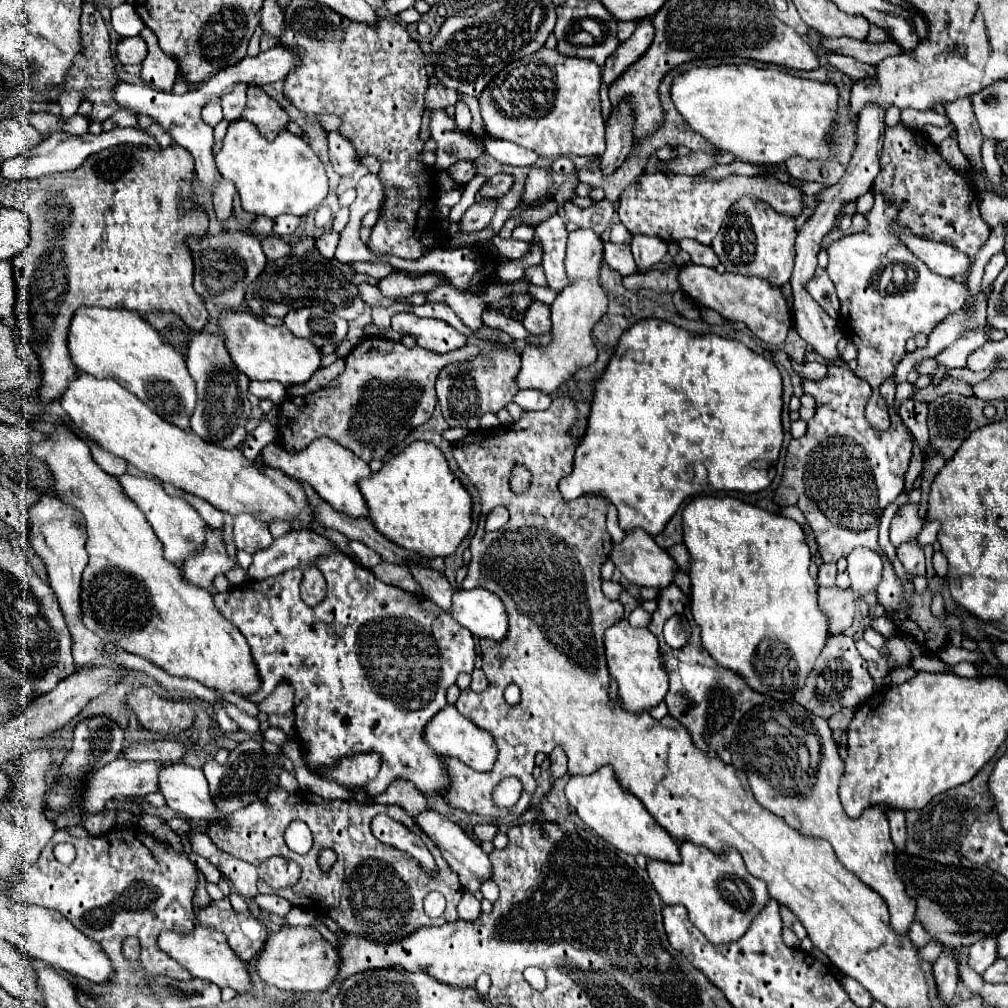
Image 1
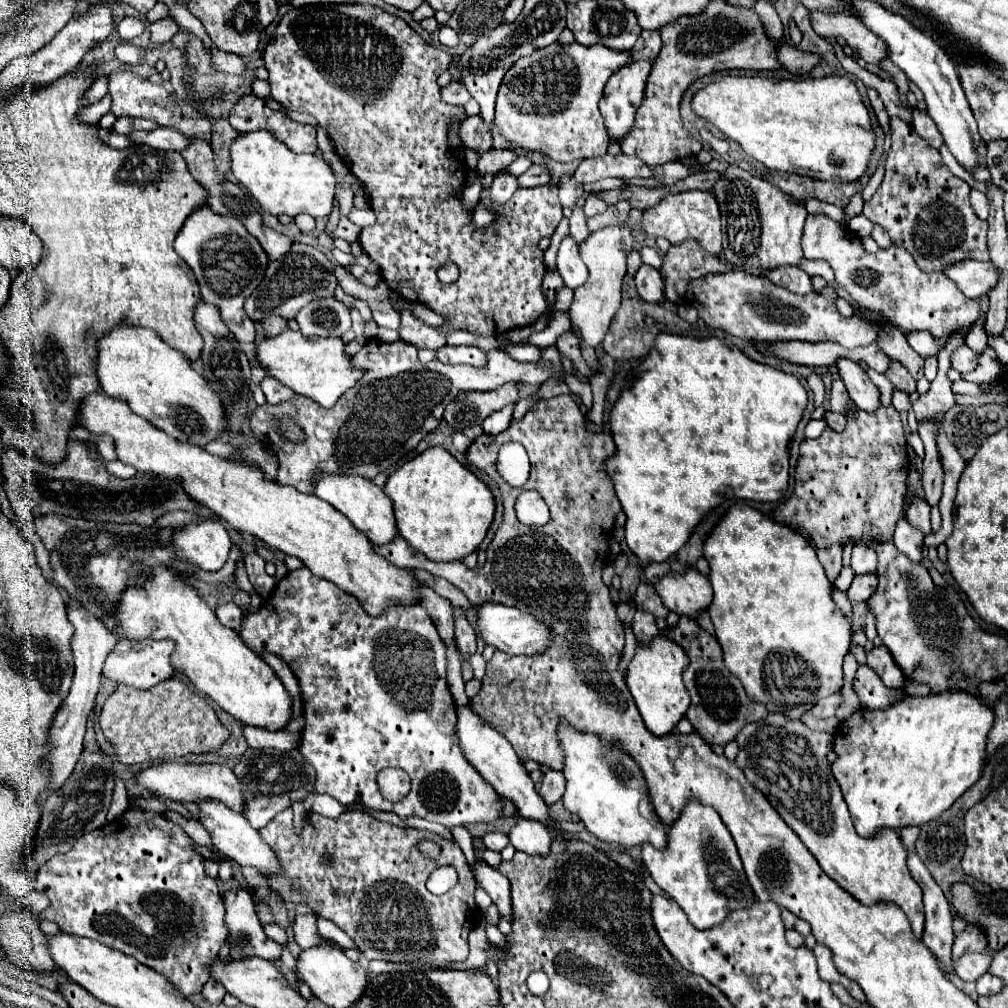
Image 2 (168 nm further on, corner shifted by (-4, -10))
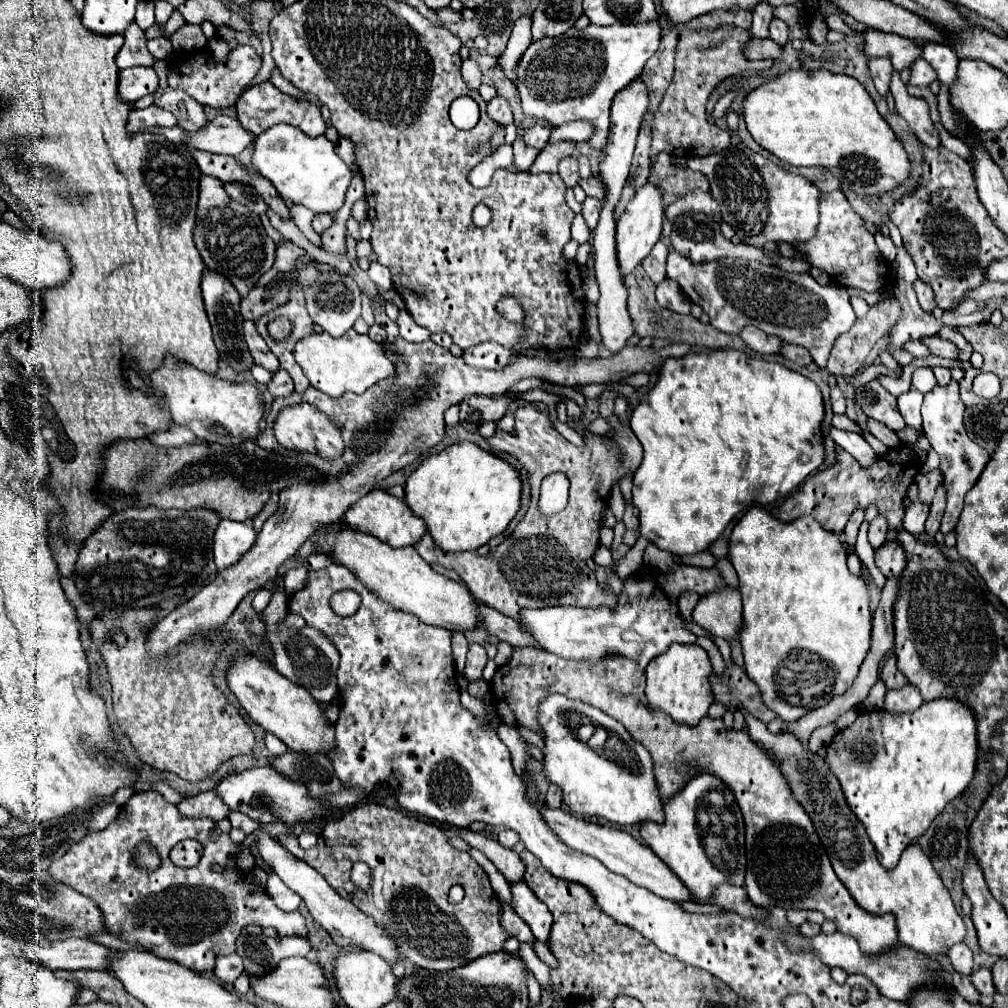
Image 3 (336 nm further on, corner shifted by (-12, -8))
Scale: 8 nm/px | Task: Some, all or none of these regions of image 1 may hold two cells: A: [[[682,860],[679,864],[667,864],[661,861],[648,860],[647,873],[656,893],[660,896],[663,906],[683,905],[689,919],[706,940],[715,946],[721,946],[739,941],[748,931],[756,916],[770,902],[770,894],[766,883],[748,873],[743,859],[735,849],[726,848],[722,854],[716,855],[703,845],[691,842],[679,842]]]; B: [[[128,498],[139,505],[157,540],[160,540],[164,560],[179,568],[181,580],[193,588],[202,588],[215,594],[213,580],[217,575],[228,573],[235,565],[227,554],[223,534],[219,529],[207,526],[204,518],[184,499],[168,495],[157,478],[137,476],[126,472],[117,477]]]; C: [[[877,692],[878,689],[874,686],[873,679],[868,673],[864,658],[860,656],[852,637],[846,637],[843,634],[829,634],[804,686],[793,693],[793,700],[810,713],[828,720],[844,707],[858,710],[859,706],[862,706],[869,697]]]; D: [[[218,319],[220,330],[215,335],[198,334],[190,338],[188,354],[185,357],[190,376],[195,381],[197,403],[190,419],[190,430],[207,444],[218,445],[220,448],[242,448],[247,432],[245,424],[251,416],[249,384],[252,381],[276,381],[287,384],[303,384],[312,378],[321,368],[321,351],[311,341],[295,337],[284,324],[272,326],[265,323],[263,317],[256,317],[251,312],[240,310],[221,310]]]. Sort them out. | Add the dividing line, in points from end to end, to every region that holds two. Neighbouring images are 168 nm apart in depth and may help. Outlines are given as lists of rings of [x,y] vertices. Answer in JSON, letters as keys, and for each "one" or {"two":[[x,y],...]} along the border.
{"A":"one","B":{"two":[[206,525],[202,544],[178,567]]},"C":"one","D":{"two":[[218,333],[232,365],[250,381]]}}

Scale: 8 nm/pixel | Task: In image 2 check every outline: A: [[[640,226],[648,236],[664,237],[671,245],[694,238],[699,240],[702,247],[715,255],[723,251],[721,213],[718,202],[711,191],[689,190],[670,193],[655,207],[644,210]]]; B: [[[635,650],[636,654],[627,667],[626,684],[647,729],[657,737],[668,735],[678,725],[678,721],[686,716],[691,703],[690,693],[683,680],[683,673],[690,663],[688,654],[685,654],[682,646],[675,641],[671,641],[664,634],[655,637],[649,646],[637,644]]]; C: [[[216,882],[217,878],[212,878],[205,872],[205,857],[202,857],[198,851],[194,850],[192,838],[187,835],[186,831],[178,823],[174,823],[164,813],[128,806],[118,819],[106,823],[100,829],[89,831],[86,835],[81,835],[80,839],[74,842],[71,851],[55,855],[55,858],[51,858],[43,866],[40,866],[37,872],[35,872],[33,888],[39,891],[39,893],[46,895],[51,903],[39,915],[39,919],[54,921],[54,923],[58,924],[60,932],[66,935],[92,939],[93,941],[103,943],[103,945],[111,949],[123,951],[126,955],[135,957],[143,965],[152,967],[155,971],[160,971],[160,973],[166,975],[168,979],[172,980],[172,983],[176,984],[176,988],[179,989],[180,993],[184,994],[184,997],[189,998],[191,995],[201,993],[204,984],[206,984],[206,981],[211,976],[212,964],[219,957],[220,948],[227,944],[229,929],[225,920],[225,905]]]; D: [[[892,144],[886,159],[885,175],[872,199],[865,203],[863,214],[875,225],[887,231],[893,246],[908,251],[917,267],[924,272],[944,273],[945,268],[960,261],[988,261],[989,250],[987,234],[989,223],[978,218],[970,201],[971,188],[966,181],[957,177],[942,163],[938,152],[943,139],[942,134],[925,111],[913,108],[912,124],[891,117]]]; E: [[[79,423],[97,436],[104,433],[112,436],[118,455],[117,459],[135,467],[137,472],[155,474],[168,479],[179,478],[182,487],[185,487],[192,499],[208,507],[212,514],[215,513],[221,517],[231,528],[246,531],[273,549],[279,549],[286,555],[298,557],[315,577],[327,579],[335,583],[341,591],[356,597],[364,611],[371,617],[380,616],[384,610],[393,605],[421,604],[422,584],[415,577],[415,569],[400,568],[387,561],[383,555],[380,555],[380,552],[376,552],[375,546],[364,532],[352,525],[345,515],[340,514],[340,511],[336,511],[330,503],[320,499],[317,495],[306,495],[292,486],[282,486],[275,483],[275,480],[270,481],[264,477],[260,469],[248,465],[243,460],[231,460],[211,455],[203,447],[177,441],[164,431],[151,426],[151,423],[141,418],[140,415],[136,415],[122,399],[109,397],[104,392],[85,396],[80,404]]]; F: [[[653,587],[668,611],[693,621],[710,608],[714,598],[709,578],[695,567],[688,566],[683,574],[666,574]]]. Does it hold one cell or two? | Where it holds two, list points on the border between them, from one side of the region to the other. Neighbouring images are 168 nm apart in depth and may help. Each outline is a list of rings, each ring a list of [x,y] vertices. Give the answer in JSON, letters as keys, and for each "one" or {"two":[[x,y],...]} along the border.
{"A":"one","B":"one","C":"one","D":{"two":[[912,123],[913,128],[931,146],[938,149]]},"E":"one","F":"one"}

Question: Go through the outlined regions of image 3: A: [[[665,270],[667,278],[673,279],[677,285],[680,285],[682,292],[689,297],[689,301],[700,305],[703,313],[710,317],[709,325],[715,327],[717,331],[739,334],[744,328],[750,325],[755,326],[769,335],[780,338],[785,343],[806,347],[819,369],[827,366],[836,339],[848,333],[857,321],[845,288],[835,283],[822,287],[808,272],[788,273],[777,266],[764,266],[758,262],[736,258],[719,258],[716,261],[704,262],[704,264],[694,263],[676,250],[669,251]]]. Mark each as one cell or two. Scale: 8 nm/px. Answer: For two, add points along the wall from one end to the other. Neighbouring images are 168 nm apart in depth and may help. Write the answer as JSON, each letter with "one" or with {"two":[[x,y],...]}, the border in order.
{"A":"one"}

